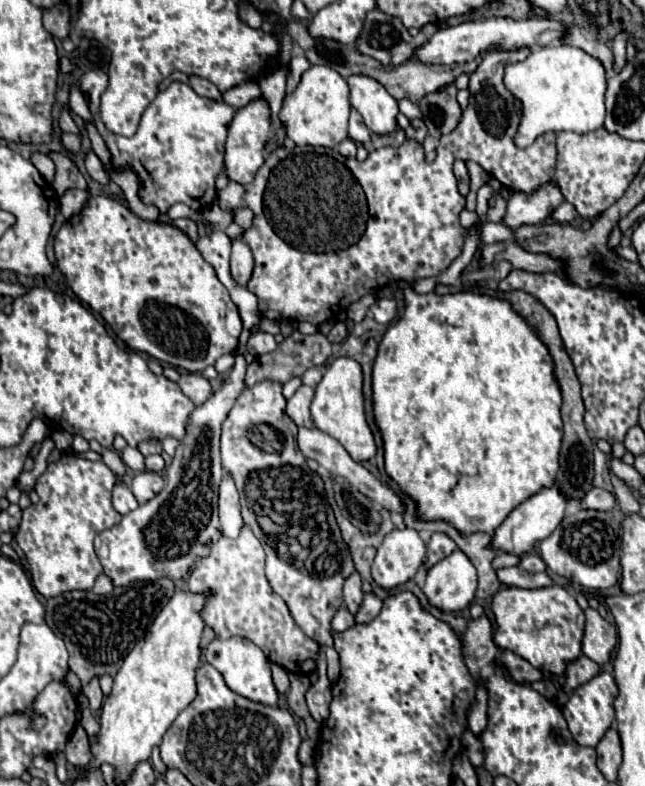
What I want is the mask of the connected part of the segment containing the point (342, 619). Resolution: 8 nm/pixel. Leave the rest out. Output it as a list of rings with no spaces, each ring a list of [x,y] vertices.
[[[343,604],[341,608],[343,608],[343,612],[335,614],[333,624],[331,624],[331,628],[333,628],[333,630],[337,630],[337,632],[343,632],[343,630],[347,630],[349,626],[353,626],[353,624],[355,624],[355,616],[351,616],[351,612],[347,612],[347,606]]]

